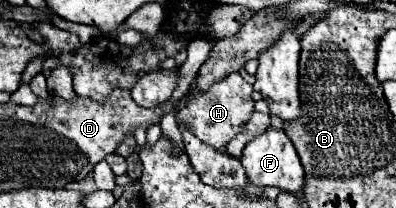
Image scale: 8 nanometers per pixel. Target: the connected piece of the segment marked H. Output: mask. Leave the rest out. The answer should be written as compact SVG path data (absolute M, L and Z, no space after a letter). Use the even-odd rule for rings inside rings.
M231 72L229 76L225 76L223 80L219 80L217 84L213 84L209 90L201 92L197 90L197 80L191 82L187 96L189 98L197 98L197 106L189 104L185 106L185 122L189 124L191 132L205 144L211 144L215 150L225 152L227 142L239 132L241 124L249 120L251 112L253 112L253 100L251 100L251 84L247 84L239 72Z

